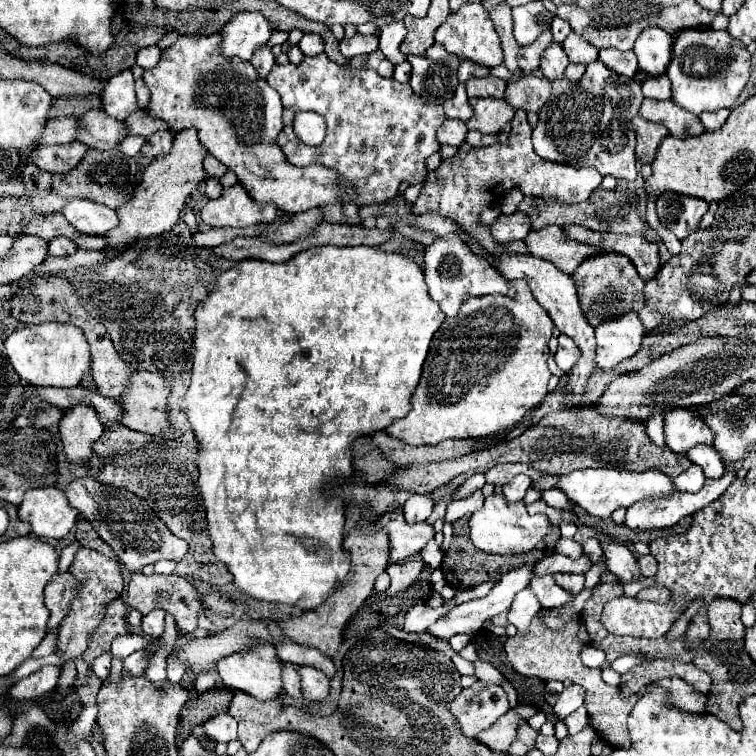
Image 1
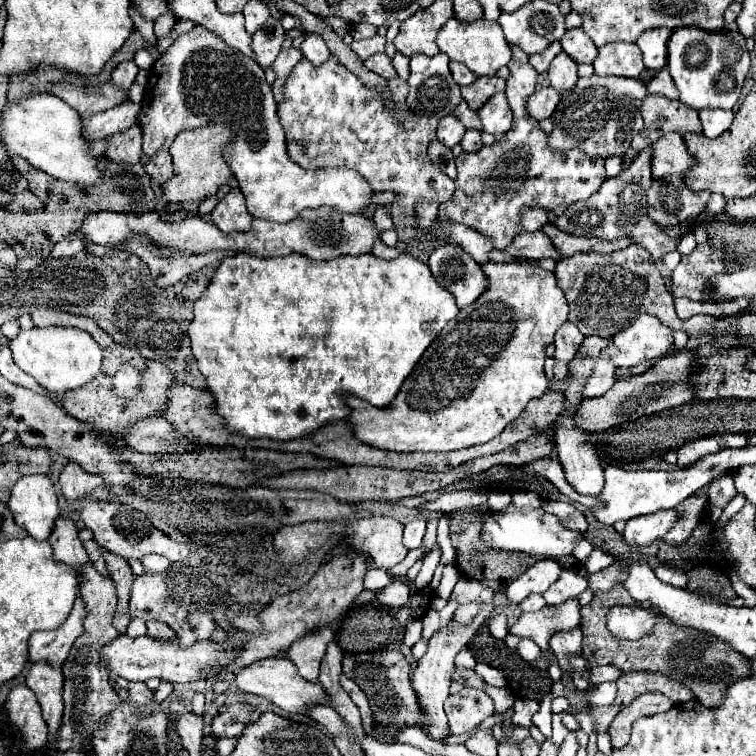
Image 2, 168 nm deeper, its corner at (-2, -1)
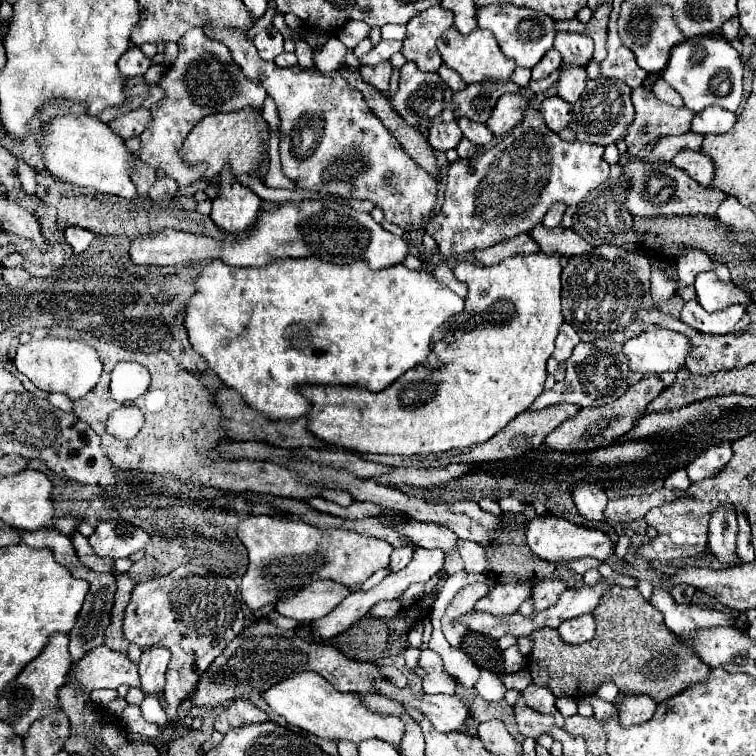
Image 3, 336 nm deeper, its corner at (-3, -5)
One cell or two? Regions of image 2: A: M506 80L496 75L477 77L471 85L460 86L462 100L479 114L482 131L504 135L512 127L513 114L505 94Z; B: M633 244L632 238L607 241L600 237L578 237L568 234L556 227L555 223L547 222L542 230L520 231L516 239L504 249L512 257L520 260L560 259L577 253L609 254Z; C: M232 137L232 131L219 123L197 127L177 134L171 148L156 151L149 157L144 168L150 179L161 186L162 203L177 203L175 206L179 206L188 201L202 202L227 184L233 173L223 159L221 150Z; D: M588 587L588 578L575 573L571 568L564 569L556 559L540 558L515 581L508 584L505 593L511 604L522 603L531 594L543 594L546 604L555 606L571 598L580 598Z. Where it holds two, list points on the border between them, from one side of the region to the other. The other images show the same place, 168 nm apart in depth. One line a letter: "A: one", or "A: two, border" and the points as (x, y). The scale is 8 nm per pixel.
A: two, border (504, 92), (499, 91), (493, 94), (476, 112)
B: two, border (542, 229), (542, 232), (552, 242), (562, 257)
C: two, border (169, 150), (173, 165), (172, 175), (160, 185)
D: two, border (564, 569), (554, 581), (544, 593)

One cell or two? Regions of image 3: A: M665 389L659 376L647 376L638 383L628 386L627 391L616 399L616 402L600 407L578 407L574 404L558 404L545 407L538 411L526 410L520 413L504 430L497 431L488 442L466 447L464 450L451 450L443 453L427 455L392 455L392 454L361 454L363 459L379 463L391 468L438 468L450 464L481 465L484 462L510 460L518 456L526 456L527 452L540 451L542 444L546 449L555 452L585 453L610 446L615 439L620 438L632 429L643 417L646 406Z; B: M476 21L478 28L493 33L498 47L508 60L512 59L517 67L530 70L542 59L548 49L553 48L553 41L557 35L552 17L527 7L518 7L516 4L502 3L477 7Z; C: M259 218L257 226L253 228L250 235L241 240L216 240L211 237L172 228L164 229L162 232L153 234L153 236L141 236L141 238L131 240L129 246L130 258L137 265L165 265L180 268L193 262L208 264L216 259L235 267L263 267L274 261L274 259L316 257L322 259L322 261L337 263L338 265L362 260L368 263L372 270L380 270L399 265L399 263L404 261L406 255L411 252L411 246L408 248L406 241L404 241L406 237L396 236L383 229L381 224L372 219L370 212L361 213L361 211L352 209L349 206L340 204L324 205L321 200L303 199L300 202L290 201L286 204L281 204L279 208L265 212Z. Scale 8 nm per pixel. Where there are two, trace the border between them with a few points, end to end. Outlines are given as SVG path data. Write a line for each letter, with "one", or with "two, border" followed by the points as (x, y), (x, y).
A: two, border (580, 407), (573, 417), (568, 418), (552, 430), (543, 439), (543, 443)
B: one
C: one

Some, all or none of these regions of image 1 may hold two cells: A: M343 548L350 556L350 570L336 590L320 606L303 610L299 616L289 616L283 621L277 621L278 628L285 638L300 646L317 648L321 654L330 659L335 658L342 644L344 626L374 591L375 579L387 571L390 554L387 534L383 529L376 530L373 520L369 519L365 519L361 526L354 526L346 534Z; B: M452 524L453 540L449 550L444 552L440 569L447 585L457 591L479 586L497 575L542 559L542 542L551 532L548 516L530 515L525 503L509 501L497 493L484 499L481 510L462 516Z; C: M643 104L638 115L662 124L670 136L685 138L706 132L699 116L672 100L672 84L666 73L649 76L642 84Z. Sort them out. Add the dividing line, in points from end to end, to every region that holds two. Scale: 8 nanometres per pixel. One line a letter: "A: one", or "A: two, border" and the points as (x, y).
A: one
B: two, border (470, 515), (470, 540), (479, 549), (496, 554), (540, 549)
C: two, border (644, 98), (658, 99), (671, 99)

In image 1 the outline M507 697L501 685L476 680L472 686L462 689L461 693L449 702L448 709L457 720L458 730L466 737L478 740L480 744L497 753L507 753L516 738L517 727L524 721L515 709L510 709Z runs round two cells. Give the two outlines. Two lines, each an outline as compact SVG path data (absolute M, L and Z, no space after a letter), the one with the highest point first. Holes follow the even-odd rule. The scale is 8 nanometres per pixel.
M476 680L449 702L448 709L457 720L458 730L466 737L474 738L493 725L500 716L509 713L507 697L501 685Z
M510 709L509 713L500 716L493 725L482 730L474 739L487 748L500 753L509 750L509 746L516 738L517 727L524 719L518 715L515 709Z

